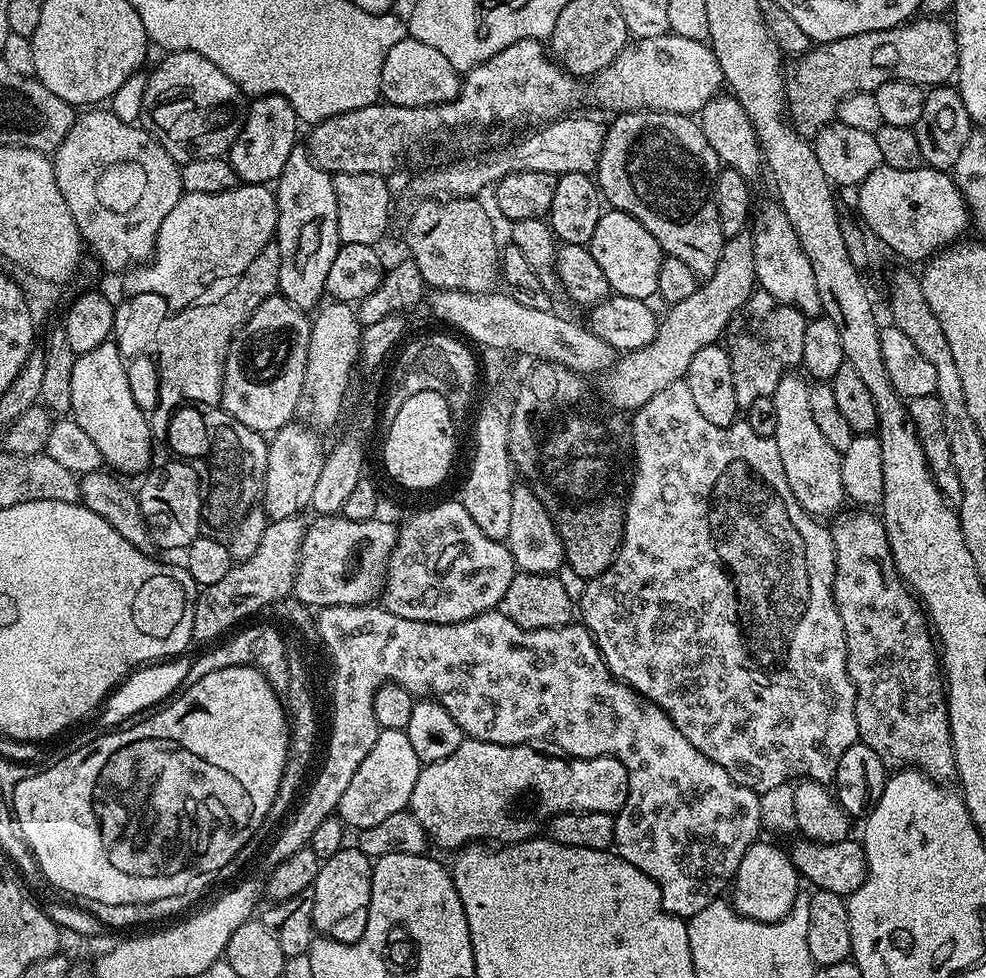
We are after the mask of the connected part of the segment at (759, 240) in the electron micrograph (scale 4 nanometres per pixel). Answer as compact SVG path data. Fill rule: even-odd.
M779 203L759 205L754 216L754 226L750 235L754 246L754 262L756 263L756 283L761 289L774 298L794 306L805 317L815 318L821 315L822 309L818 294L818 285L814 280L814 272L810 268L810 261L803 253L799 244L798 234L787 220Z

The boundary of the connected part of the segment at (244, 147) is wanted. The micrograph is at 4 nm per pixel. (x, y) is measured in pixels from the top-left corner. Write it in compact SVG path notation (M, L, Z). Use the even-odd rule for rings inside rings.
M269 94L255 97L248 104L242 130L226 157L236 171L237 181L271 185L279 180L282 166L286 166L286 158L290 158L290 150L298 147L296 127L298 127L296 111L285 96Z

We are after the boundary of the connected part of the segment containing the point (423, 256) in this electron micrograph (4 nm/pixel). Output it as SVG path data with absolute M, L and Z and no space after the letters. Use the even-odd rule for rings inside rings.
M445 198L421 200L408 216L404 240L408 243L407 255L415 260L425 285L429 289L456 288L460 292L491 292L498 282L498 245L492 220L476 198Z

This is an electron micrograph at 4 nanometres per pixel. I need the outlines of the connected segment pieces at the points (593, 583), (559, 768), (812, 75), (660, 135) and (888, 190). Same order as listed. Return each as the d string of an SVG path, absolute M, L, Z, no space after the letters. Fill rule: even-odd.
M681 382L681 383L679 383L679 384L671 384L671 385L670 385L670 386L666 386L666 390L662 390L662 391L661 391L661 392L658 392L658 393L656 393L656 395L655 395L655 396L653 396L653 397L652 397L652 398L651 398L651 403L650 403L650 404L648 404L648 407L647 407L647 408L644 408L644 412L642 412L642 413L636 413L636 417L637 417L637 419L636 419L636 428L635 428L635 429L634 429L634 430L633 430L633 431L632 431L632 432L630 432L630 449L632 449L632 450L633 450L633 451L634 451L634 452L636 452L636 453L637 453L637 456L640 456L640 463L639 463L639 472L637 472L637 474L636 474L636 484L635 484L635 485L634 485L634 486L630 486L630 487L629 487L629 488L627 488L627 490L626 490L626 496L628 496L628 501L626 501L626 502L625 502L625 504L624 504L624 506L623 506L623 505L622 505L622 515L623 515L623 517L624 517L624 524L623 524L623 526L624 526L624 532L623 532L623 535L622 535L622 536L620 536L620 549L619 549L619 550L618 550L618 554L617 554L617 555L616 555L616 557L615 557L615 558L614 558L614 562L613 562L613 563L612 563L612 564L611 564L611 565L610 565L610 566L609 566L609 568L607 568L607 569L606 569L606 571L604 571L604 573L602 573L602 575L600 575L600 576L599 576L599 577L598 577L598 578L597 578L597 579L594 579L594 580L589 580L589 581L587 581L587 583L585 583L585 584L584 584L584 585L583 585L583 587L584 587L584 593L582 593L582 594L581 594L581 596L578 596L578 616L579 616L579 619L580 619L580 620L581 620L581 621L582 621L582 623L583 623L583 625L584 625L584 627L585 627L585 628L587 628L587 629L588 629L588 631L589 631L589 632L591 632L591 634L592 634L592 637L594 637L594 638L595 638L595 639L596 639L596 645L597 645L597 646L598 646L598 650L599 650L599 651L600 651L600 653L601 653L601 654L602 654L602 658L603 658L603 659L604 659L604 661L605 661L605 662L606 662L606 666L607 666L607 667L608 667L608 669L610 669L610 670L611 670L611 672L612 672L612 674L613 674L613 676L615 676L615 677L616 677L616 679L617 679L617 680L621 680L621 681L622 681L622 682L623 682L623 684L627 684L627 685L628 685L628 687L629 687L629 688L631 688L631 689L632 689L632 691L633 691L633 692L635 692L635 693L636 693L636 695L637 695L637 696L639 696L639 697L641 697L641 698L643 698L643 699L645 699L645 700L647 700L647 701L648 701L648 703L649 703L649 704L657 704L657 705L658 705L658 707L659 707L659 708L661 708L661 710L662 710L662 711L664 711L664 712L665 712L665 713L666 713L666 715L667 715L667 716L668 716L668 717L670 717L670 719L672 719L672 721L673 721L673 722L674 722L674 726L678 726L678 730L682 730L682 734L686 734L686 742L690 742L690 746L694 746L694 750L698 750L698 751L699 751L699 752L700 752L700 753L702 753L702 755L703 755L703 756L705 756L705 757L706 757L706 758L710 758L710 762L718 762L718 766L722 766L722 767L723 767L723 768L725 768L725 770L726 770L726 771L728 771L728 773L729 773L729 774L730 774L730 778L731 778L731 779L732 779L732 781L733 781L733 782L735 782L735 783L736 783L736 784L741 784L741 785L742 785L742 786L746 786L746 787L747 787L747 788L752 788L752 789L754 789L754 791L756 791L756 793L758 793L758 794L761 794L761 793L763 793L763 792L766 792L766 791L768 791L768 790L770 790L770 788L771 788L771 787L774 787L774 786L780 786L780 785L782 785L782 784L783 784L783 783L786 783L786 782L792 782L792 781L795 781L795 780L796 780L796 779L797 779L797 778L811 778L811 779L813 779L813 780L818 780L818 781L821 781L821 782L832 782L832 781L835 781L835 779L836 779L836 767L837 767L837 766L838 766L838 758L842 758L842 754L843 754L843 753L844 753L844 752L845 752L845 751L846 751L846 749L848 749L848 747L849 747L849 746L850 746L850 745L851 745L851 744L854 744L854 743L857 743L857 740L858 740L858 722L857 722L857 721L856 721L856 687L855 687L855 686L853 686L853 685L852 685L852 679L851 679L851 678L850 678L850 674L849 674L849 673L848 673L848 663L847 663L847 662L846 662L846 638L845 638L845 637L844 637L844 631L843 631L843 630L842 630L842 618L841 618L841 617L840 617L840 615L839 615L839 614L838 614L838 610L837 610L837 609L836 609L836 599L834 599L834 598L833 598L833 597L832 597L832 579L833 579L833 578L834 578L834 574L835 574L835 573L836 573L836 556L835 556L835 555L834 555L834 554L833 554L833 552L832 552L832 541L831 541L831 539L830 539L830 536L829 536L829 533L828 533L828 532L827 532L827 531L825 531L825 529L824 529L824 532L823 532L823 530L822 530L822 529L820 529L820 528L819 528L819 526L818 526L818 525L816 525L816 524L819 524L819 523L817 523L817 521L816 521L816 520L815 520L815 519L813 519L813 517L811 517L811 516L809 516L809 514L808 514L808 511L806 511L806 510L805 510L805 508L804 508L804 507L803 507L803 506L801 506L801 504L800 504L800 503L799 503L799 502L798 502L798 498L794 498L794 494L793 494L793 493L792 493L792 491L791 491L791 490L790 490L790 482L786 482L786 470L782 470L782 454L778 454L778 446L777 446L777 445L776 445L776 441L775 441L775 439L773 439L773 437L770 437L770 436L759 436L759 435L758 435L758 434L754 434L754 430L750 430L750 426L749 426L749 425L748 425L748 424L747 424L747 422L737 422L737 423L734 423L734 424L732 424L732 425L730 425L730 427L729 427L729 428L727 428L727 427L726 427L726 426L714 426L714 422L706 422L706 418L702 418L702 414L698 414L698 406L697 406L697 405L696 405L696 403L695 403L695 402L694 402L694 397L692 397L692 395L691 395L691 394L690 394L690 386L689 386L689 385L688 385L688 383L687 383L687 382Z
M465 738L458 746L458 750L454 750L454 754L450 754L433 764L423 765L418 774L418 782L414 782L414 794L412 795L410 811L414 814L414 818L418 818L418 822L422 822L429 841L435 847L437 844L440 848L452 848L451 850L459 850L473 842L491 842L496 846L516 844L519 840L533 839L539 833L536 831L539 828L541 831L542 825L560 812L611 812L615 814L626 802L628 797L628 771L626 766L622 766L622 762L618 762L613 756L591 756L582 760L579 758L565 758L560 754L543 756L542 753L535 752L534 749L535 747L527 744L495 744L485 740Z
M916 18L911 22L898 24L896 27L886 30L854 34L850 38L825 40L809 48L802 55L789 59L783 69L785 102L787 104L786 115L800 137L815 137L825 123L835 117L837 106L846 97L853 96L855 92L875 93L876 89L891 80L905 80L921 86L947 85L951 81L948 79L951 76L953 79L960 67L958 46L956 45L956 29L949 21L947 24L947 19L944 18L920 19Z
M621 112L613 120L616 121L612 125L607 125L594 173L607 207L640 220L642 226L654 234L661 253L682 258L698 278L712 276L722 258L726 239L716 205L716 176L722 165L718 154L714 154L714 146L706 142L706 134L702 134L699 123L683 112Z
M881 166L858 185L856 194L863 227L904 260L927 261L933 254L957 243L963 237L960 235L970 228L964 195L955 179L938 168L894 170Z

